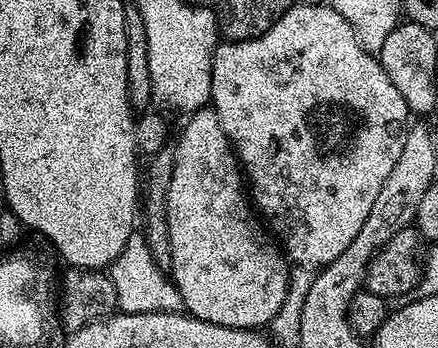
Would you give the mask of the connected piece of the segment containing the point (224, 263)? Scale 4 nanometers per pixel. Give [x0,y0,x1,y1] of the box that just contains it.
[167,110,289,328]

